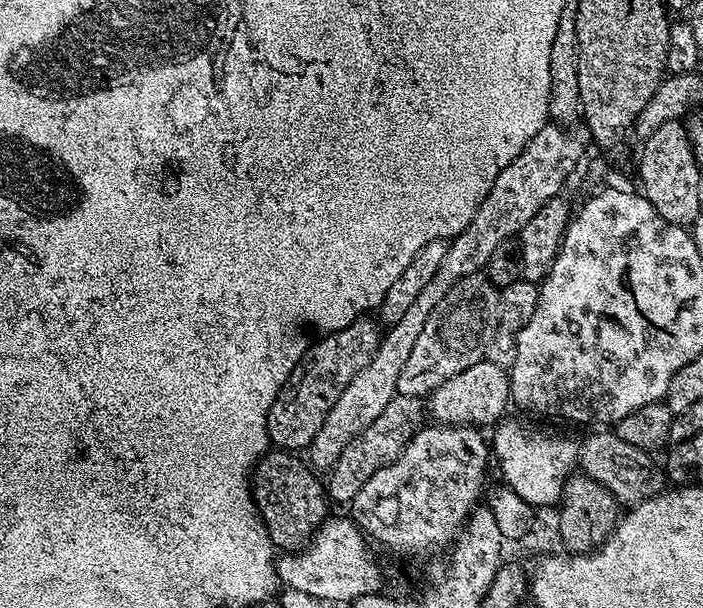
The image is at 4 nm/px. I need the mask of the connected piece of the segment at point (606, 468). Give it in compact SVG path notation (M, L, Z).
M596 430L588 441L583 441L579 463L583 475L597 480L621 505L635 506L661 491L660 476L651 455L641 448L630 446L618 438L615 431Z

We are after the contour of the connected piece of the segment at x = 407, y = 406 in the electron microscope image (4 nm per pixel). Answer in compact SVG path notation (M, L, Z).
M397 394L388 403L386 410L382 410L382 414L378 414L378 418L374 418L374 422L370 422L370 426L366 426L366 430L360 433L358 439L346 442L342 454L336 459L336 463L331 469L332 477L326 480L327 495L335 503L336 500L340 504L346 503L347 500L348 503L355 501L358 490L362 490L365 482L379 468L384 468L400 456L400 451L412 441L413 436L421 427L420 401L422 400L419 395Z

